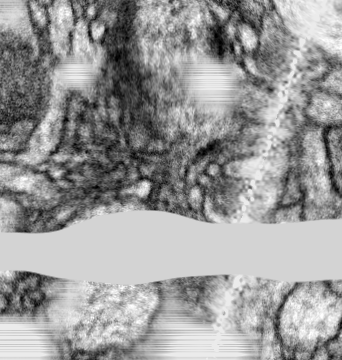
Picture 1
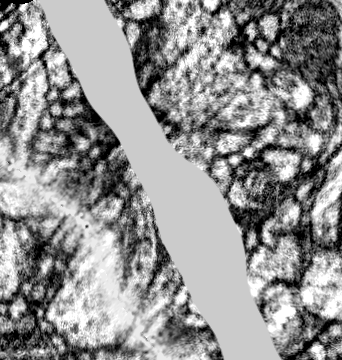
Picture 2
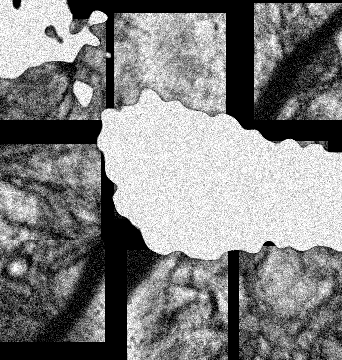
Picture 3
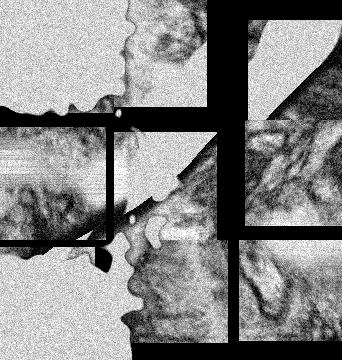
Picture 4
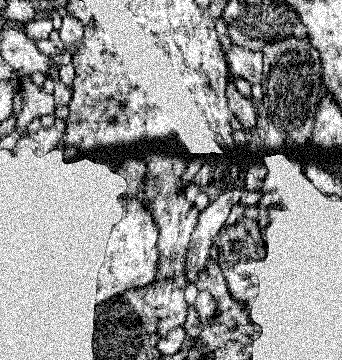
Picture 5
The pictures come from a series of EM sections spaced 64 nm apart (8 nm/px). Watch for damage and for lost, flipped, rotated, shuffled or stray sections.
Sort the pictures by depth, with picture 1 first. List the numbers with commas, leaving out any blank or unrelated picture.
1, 2, 3, 4, 5

